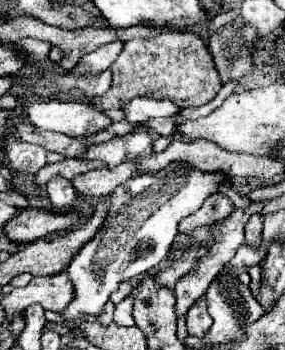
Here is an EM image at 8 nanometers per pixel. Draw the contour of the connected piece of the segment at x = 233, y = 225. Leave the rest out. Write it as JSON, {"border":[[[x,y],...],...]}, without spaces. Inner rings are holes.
{"border":[[[251,202],[249,208],[235,208],[229,218],[225,218],[223,222],[217,222],[217,224],[211,228],[211,238],[209,238],[207,244],[205,244],[207,254],[201,256],[201,258],[197,258],[195,268],[193,268],[189,274],[185,274],[181,280],[177,280],[177,284],[175,284],[175,298],[177,298],[175,312],[177,312],[177,318],[181,318],[181,316],[187,314],[187,310],[193,306],[193,302],[205,294],[209,282],[217,276],[217,272],[235,256],[237,248],[239,248],[241,244],[245,244],[243,226],[245,226],[247,220],[249,220],[253,214],[257,214],[261,208],[263,208],[261,202]]]}

